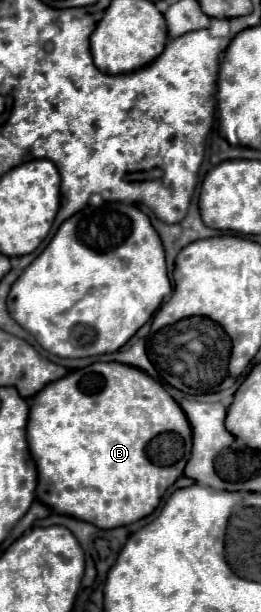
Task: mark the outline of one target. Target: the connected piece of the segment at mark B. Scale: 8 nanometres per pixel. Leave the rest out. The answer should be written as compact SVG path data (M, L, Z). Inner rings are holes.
M94 362L50 382L30 400L28 448L38 466L38 500L60 514L106 530L128 526L156 510L162 494L184 472L192 428L174 398L144 370L120 362Z

